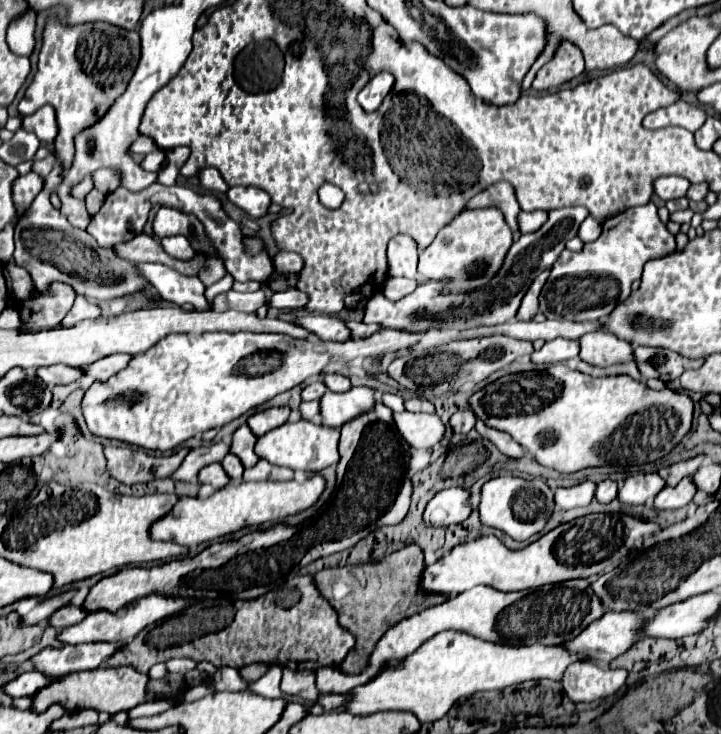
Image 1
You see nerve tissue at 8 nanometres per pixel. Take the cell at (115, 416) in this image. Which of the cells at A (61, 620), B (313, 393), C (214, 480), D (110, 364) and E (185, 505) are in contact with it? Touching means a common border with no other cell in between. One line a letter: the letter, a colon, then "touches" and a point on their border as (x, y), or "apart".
A: apart
B: touches (312, 378)
C: apart
D: touches (114, 374)
E: apart

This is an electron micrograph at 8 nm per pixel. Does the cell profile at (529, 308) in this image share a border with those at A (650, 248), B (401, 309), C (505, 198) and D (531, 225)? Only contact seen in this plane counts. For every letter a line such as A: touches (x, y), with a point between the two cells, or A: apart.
A: touches (541, 290)
B: touches (527, 289)
C: apart
D: apart

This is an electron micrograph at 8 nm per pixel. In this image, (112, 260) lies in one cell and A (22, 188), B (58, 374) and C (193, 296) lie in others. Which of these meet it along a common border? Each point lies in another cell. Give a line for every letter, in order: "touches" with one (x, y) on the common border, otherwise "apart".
A: touches (36, 196)
B: apart
C: touches (142, 274)

